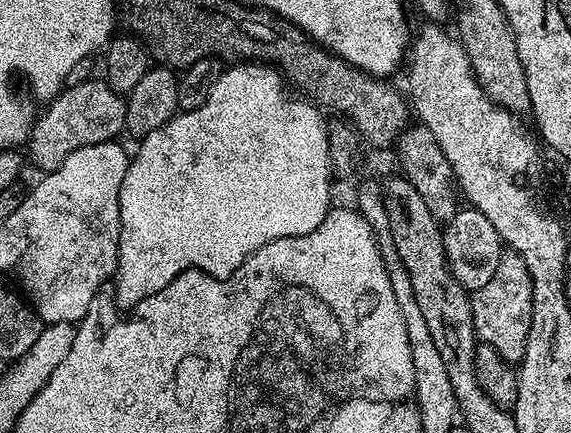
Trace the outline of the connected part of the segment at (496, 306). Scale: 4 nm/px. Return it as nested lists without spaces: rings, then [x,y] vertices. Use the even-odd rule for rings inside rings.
[[[515,253],[501,254],[494,277],[490,277],[482,289],[475,291],[471,301],[477,340],[490,344],[507,363],[519,364],[526,349],[532,312],[532,286],[522,257]]]

